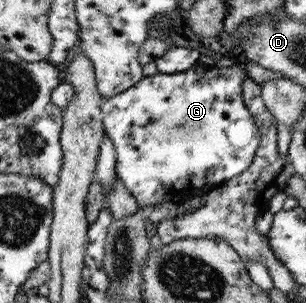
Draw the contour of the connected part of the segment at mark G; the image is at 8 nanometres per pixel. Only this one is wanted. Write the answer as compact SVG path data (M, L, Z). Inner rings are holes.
M197 61L185 71L165 74L155 73L149 76L142 76L137 83L131 85L120 91L117 95L104 98L100 103L101 121L103 126L104 135L106 135L112 142L115 153L114 172L117 179L123 183L123 187L127 187L127 191L131 193L132 197L136 199L136 204L149 205L151 207L159 205L159 203L169 203L169 201L181 201L181 199L199 198L207 191L215 189L219 183L231 179L245 171L252 163L255 150L258 146L259 132L257 126L253 123L251 114L243 105L241 99L241 82L247 76L244 63L235 61L235 65L231 67L215 67L211 65L202 65Z

